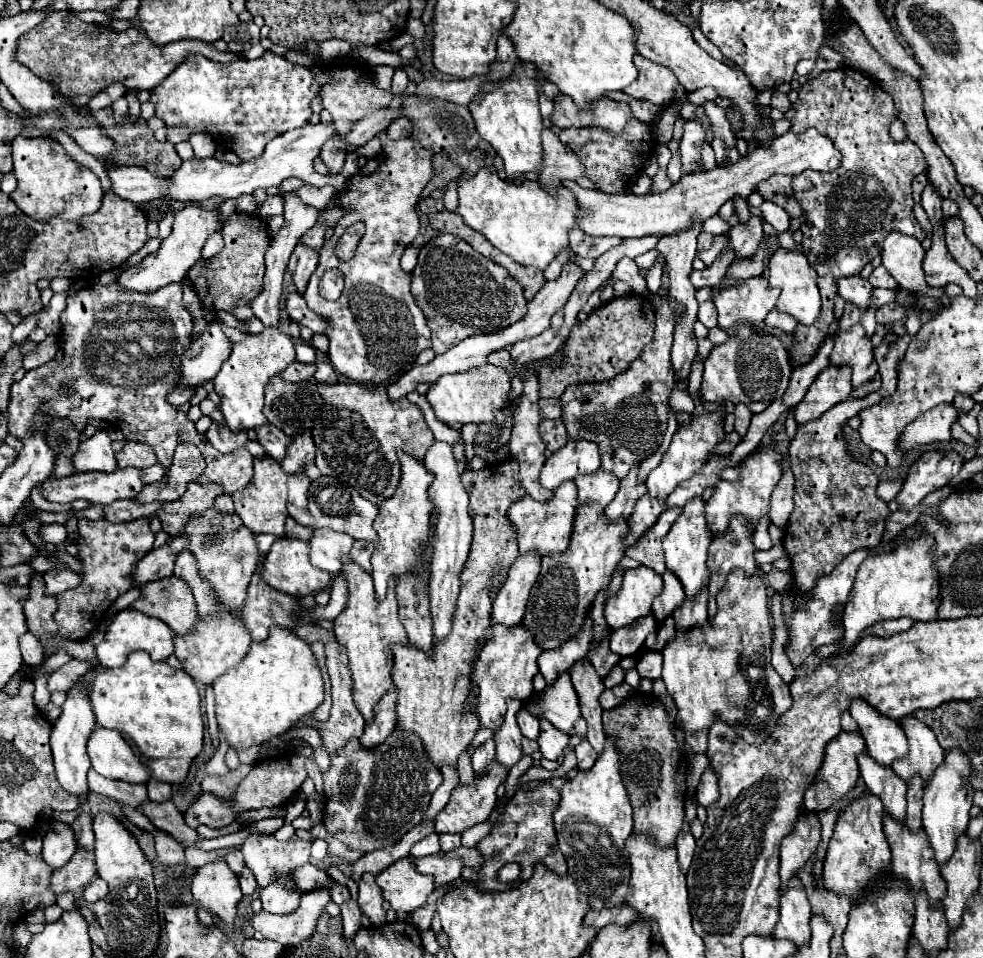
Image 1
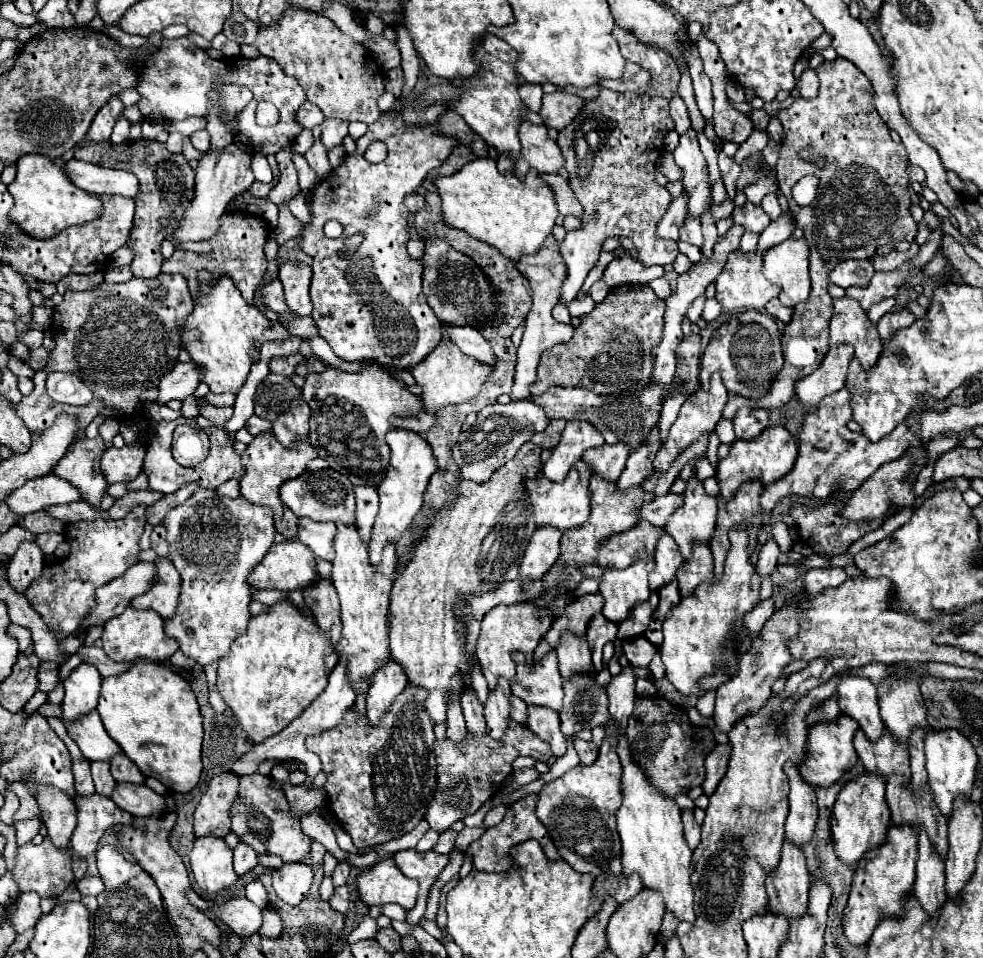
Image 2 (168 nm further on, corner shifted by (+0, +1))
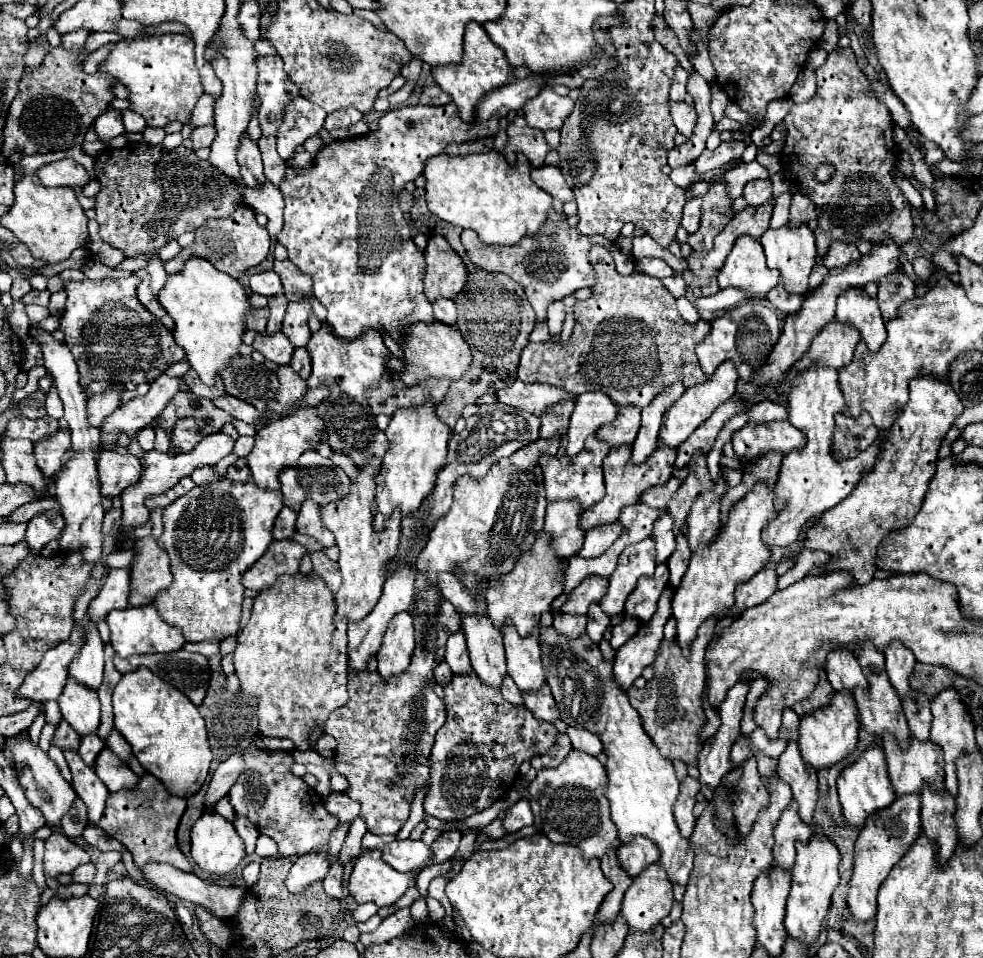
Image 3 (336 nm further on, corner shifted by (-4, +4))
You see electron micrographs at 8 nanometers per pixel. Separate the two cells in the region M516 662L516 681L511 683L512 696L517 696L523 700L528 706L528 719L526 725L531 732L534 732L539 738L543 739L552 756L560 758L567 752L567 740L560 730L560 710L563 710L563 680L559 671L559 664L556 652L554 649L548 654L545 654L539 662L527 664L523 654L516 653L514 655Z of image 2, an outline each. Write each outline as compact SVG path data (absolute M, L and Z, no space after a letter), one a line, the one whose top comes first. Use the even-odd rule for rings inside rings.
M554 649L539 662L527 664L523 654L514 655L516 681L511 683L512 696L523 700L526 706L542 706L560 713L563 710L563 680Z
M529 706L527 708L528 719L526 725L531 732L543 739L552 756L560 758L567 752L567 740L560 730L559 713L542 706Z

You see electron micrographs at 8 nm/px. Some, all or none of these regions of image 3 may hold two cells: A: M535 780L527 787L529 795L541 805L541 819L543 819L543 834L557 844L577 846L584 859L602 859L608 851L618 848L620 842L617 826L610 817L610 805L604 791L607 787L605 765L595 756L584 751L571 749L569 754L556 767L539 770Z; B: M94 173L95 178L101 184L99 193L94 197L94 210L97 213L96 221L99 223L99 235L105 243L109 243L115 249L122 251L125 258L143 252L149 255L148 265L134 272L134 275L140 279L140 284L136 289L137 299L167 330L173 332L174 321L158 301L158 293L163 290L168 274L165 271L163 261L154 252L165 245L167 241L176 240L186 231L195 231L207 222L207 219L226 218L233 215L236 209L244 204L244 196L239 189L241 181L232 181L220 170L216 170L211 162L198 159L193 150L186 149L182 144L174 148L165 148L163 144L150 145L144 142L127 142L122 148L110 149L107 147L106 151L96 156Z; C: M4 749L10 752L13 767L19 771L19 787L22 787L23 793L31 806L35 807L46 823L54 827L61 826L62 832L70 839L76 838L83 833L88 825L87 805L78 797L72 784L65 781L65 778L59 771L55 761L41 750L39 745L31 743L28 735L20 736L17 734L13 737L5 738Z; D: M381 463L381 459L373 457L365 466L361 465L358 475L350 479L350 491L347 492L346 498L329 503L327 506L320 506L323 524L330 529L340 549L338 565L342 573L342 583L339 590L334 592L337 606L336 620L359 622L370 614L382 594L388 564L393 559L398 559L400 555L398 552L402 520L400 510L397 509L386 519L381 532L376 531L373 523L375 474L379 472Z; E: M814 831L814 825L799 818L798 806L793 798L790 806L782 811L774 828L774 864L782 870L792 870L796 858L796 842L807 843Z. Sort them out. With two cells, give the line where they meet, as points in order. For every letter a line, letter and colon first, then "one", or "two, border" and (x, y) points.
A: one
B: one
C: two, border (77, 796), (61, 818), (61, 825)
D: one
E: one

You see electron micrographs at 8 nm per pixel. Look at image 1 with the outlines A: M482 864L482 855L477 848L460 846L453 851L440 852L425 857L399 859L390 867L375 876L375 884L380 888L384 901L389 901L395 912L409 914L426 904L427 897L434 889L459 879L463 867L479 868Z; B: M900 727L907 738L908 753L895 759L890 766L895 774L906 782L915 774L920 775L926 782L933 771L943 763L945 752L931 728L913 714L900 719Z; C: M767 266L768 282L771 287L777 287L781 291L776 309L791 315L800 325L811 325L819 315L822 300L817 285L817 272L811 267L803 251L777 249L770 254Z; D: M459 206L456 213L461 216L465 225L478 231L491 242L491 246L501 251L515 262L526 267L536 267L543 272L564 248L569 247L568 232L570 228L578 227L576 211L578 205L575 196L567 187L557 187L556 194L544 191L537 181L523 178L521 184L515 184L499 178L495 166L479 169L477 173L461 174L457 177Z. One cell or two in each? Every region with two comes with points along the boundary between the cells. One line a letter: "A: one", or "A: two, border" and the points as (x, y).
A: two, border (410, 858), (414, 868), (419, 873), (431, 877), (434, 888)
B: one
C: one
D: one

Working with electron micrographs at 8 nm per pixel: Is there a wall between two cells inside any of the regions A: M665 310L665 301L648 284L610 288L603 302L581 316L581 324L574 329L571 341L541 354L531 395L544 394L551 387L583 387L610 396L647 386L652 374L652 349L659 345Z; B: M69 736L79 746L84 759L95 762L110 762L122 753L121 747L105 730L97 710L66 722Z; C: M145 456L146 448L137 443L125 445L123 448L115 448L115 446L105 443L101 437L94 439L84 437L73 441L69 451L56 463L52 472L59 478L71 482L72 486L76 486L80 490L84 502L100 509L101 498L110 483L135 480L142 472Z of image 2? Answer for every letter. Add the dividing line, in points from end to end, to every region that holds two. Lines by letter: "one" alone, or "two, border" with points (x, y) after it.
A: one
B: one
C: two, border (108, 444), (100, 456), (99, 467), (104, 478), (109, 483)

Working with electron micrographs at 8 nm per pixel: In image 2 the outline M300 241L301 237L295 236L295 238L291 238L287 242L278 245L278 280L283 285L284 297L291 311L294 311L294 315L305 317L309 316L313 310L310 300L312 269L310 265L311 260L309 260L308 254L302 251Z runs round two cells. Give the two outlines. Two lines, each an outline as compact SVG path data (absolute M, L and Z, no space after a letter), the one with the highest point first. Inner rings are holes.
M295 236L284 242L281 245L278 245L278 258L279 263L285 262L287 260L296 261L296 262L305 262L305 264L310 264L308 254L304 253L300 246L301 237Z
M287 260L278 263L278 280L284 288L284 297L294 315L309 316L313 310L310 300L310 264Z

